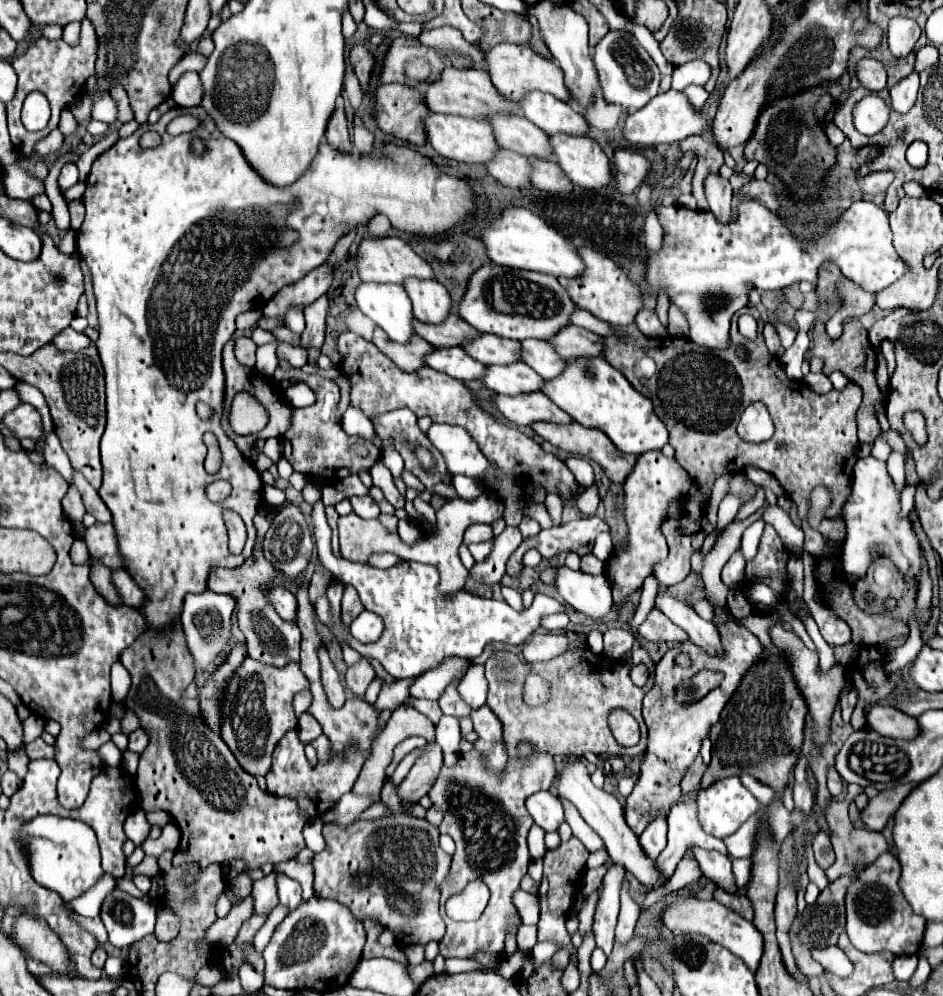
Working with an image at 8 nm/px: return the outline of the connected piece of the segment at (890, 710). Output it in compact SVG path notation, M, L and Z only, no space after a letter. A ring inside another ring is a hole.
M881 704L871 706L871 710L867 712L867 724L869 728L877 730L881 736L889 736L889 738L911 740L917 738L919 734L917 718L903 714L893 706L881 706Z

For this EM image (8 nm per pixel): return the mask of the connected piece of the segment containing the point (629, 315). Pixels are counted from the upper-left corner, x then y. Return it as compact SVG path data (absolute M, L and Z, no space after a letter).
M581 248L579 250L587 270L579 278L559 278L563 288L569 288L571 282L571 300L583 308L589 310L595 318L609 322L611 326L629 326L635 322L637 312L643 308L643 292L641 288L629 280L629 276L607 256L591 250L591 248Z

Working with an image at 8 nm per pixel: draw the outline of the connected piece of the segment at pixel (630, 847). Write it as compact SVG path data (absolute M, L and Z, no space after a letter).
M581 760L575 762L561 762L559 764L559 776L557 776L557 784L559 784L559 796L567 798L571 804L577 806L581 818L599 834L599 838L605 842L605 848L609 852L609 856L613 858L615 864L625 866L627 872L631 872L643 886L647 886L649 890L657 890L661 888L665 882L661 882L659 872L655 868L655 860L647 858L639 846L637 834L627 826L625 818L623 818L623 808L617 802L617 798L609 792L605 792L603 788L593 786L589 772L585 768L585 764Z

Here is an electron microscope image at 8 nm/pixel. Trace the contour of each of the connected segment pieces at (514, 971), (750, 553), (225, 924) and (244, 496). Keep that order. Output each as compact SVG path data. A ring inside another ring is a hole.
M517 948L517 950L515 950L511 956L507 956L507 958L503 960L503 966L501 966L499 974L501 974L501 976L509 976L509 978L515 978L515 976L519 974L521 966L523 966L523 960L525 960L525 956L527 956L527 952Z
M757 520L757 522L753 522L753 524L751 524L751 526L745 530L743 540L741 540L745 560L755 558L755 552L757 552L759 538L761 538L761 534L763 534L763 528L765 528L765 522L763 522L763 520Z
M247 896L239 906L235 906L225 918L219 918L205 936L207 944L231 944L235 940L235 934L239 932L239 926L251 918L253 914L253 898Z
M175 106L169 112L165 112L157 124L143 124L143 128L139 128L137 132L133 132L129 138L119 140L117 144L113 144L107 152L103 152L95 162L93 168L87 176L87 190L83 194L83 204L85 204L85 220L81 224L81 228L77 230L77 252L79 256L85 260L85 264L89 266L91 278L93 278L93 294L97 300L97 312L99 312L99 338L95 342L97 350L99 350L99 358L105 370L105 388L107 388L107 426L101 438L101 464L103 464L103 486L99 488L99 496L103 498L103 502L107 504L107 508L113 514L113 526L117 530L117 540L119 540L119 550L125 558L125 568L127 572L135 578L135 582L141 586L141 590L147 596L143 614L145 620L149 624L149 628L159 630L161 626L167 626L173 622L173 618L177 618L177 614L181 614L181 606L183 606L183 598L187 593L201 593L207 588L207 578L211 568L235 568L241 566L253 550L253 542L255 542L255 534L257 528L253 526L253 518L257 514L257 506L261 500L261 490L263 490L263 482L261 482L261 474L257 472L255 464L249 458L243 458L243 454L239 454L235 442L231 442L231 438L227 438L227 434L221 428L221 416L223 416L223 396L225 396L225 374L223 374L223 364L221 364L221 348L225 346L225 342L233 336L235 332L235 318L241 312L265 306L283 286L301 280L303 276L307 276L311 270L315 270L317 266L321 266L323 262L327 262L327 258L331 256L331 250L335 248L335 244L339 242L339 238L347 236L349 232L357 230L361 224L367 224L373 216L377 214L385 214L391 220L391 226L407 232L409 236L419 236L419 238L435 238L435 236L443 236L449 230L453 230L457 224L467 222L475 216L477 212L477 198L475 192L471 190L471 186L459 178L459 176L451 176L447 174L441 166L437 166L431 158L407 148L407 146L395 146L395 144L383 144L383 152L381 154L349 154L343 150L335 150L331 148L327 142L319 144L319 156L313 158L311 166L303 172L301 178L297 178L297 182L293 182L291 186L271 186L269 182L263 182L263 178L259 178L253 170L253 166L247 162L247 158L243 158L243 150L239 150L239 146L221 134L221 130L211 122L209 114L201 108L181 108ZM181 114L193 114L201 118L201 126L193 132L187 134L179 134L179 136L169 136L165 126ZM147 126L147 130L155 130L161 134L161 144L157 148L151 150L143 150L139 146L139 136L143 134L143 128ZM193 138L201 138L205 144L205 152L201 156L193 154L191 150L191 142ZM295 218L299 218L299 224L295 228L291 228L291 220L295 222ZM189 232L189 244L177 244L185 234ZM203 400L207 404L211 404L211 408L215 410L213 418L209 420L201 420L195 412L195 402ZM205 432L213 432L219 440L219 448L221 448L221 470L217 474L207 474L203 468L203 460L205 460L205 444L203 444L203 434ZM225 478L233 484L233 492L227 500L223 502L211 502L205 496L205 486L213 480ZM223 510L237 510L237 514L245 520L247 526L247 542L245 548L239 556L233 556L227 548L227 528L223 522Z

